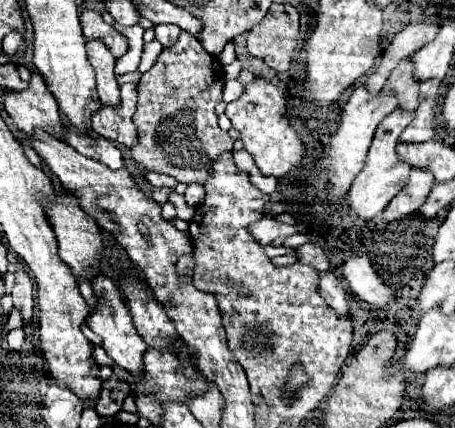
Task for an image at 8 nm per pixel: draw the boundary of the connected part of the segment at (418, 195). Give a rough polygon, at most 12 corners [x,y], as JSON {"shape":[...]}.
{"shape":[[412,169],[402,191],[384,209],[398,221],[426,201],[434,179]]}

